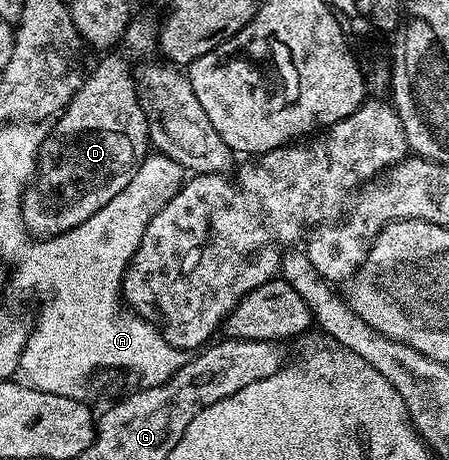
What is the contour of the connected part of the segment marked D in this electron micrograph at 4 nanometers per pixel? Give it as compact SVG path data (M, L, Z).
M106 58L91 74L89 71L89 73L83 77L82 87L74 93L72 100L66 105L66 109L57 115L53 125L54 124L54 127L49 127L47 136L42 142L42 147L38 150L38 160L34 176L30 179L22 195L22 219L26 222L26 229L34 236L63 234L65 230L71 230L80 224L84 224L84 220L88 220L93 214L100 212L100 208L104 208L104 204L108 204L116 195L124 192L124 188L128 188L128 184L134 179L134 173L136 173L139 166L146 161L148 157L148 147L151 145L149 124L146 120L145 109L142 107L142 99L139 97L136 78L132 73L132 68L130 72L129 64L122 58Z

